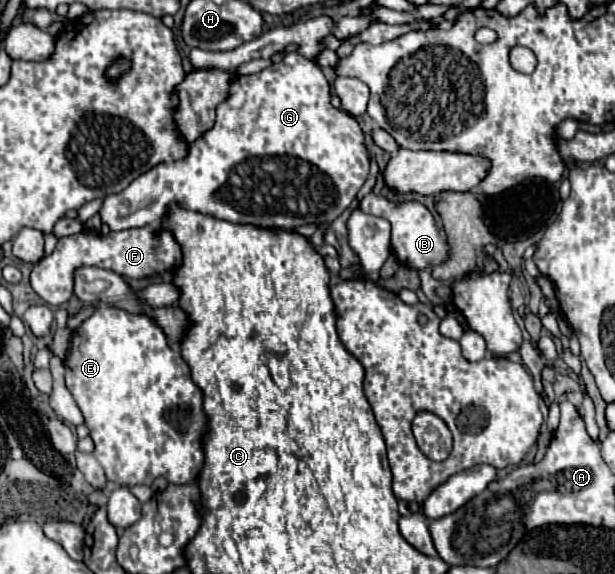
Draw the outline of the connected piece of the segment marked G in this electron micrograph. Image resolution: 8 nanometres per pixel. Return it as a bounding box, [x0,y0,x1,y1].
[100,53,370,231]

